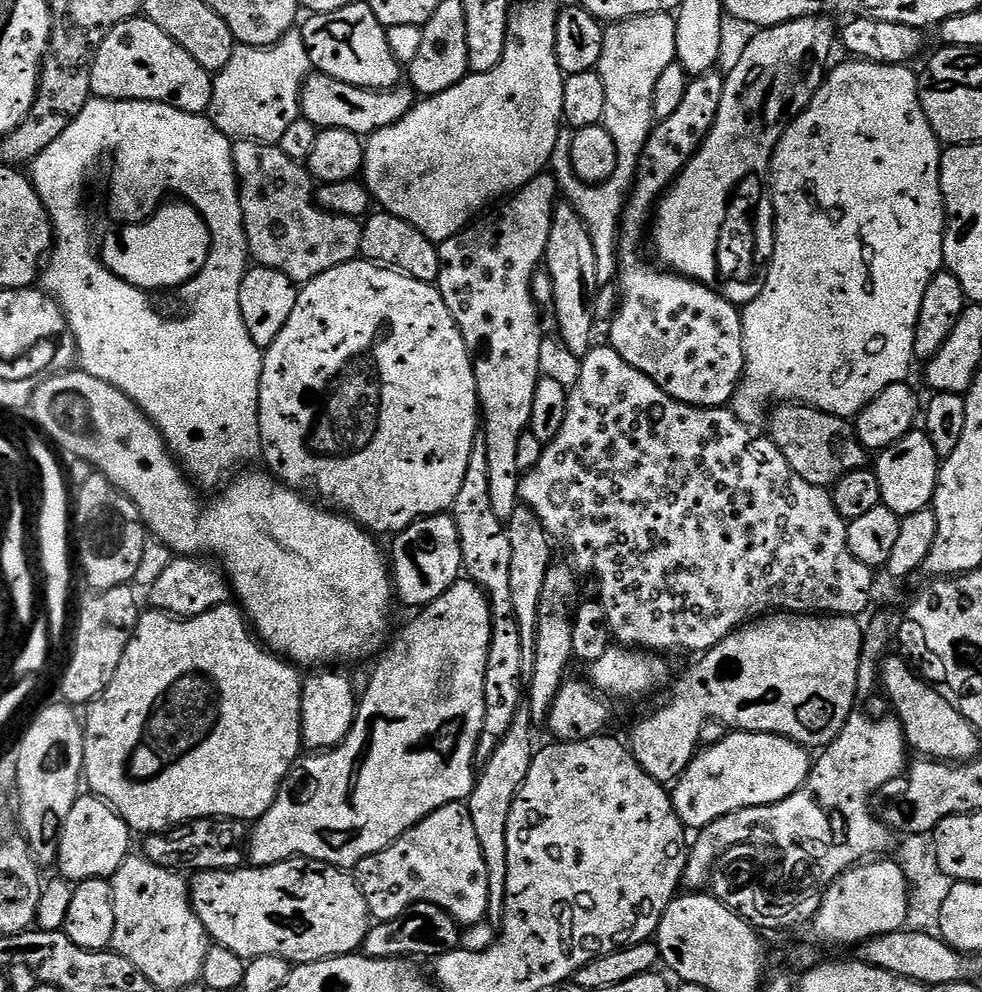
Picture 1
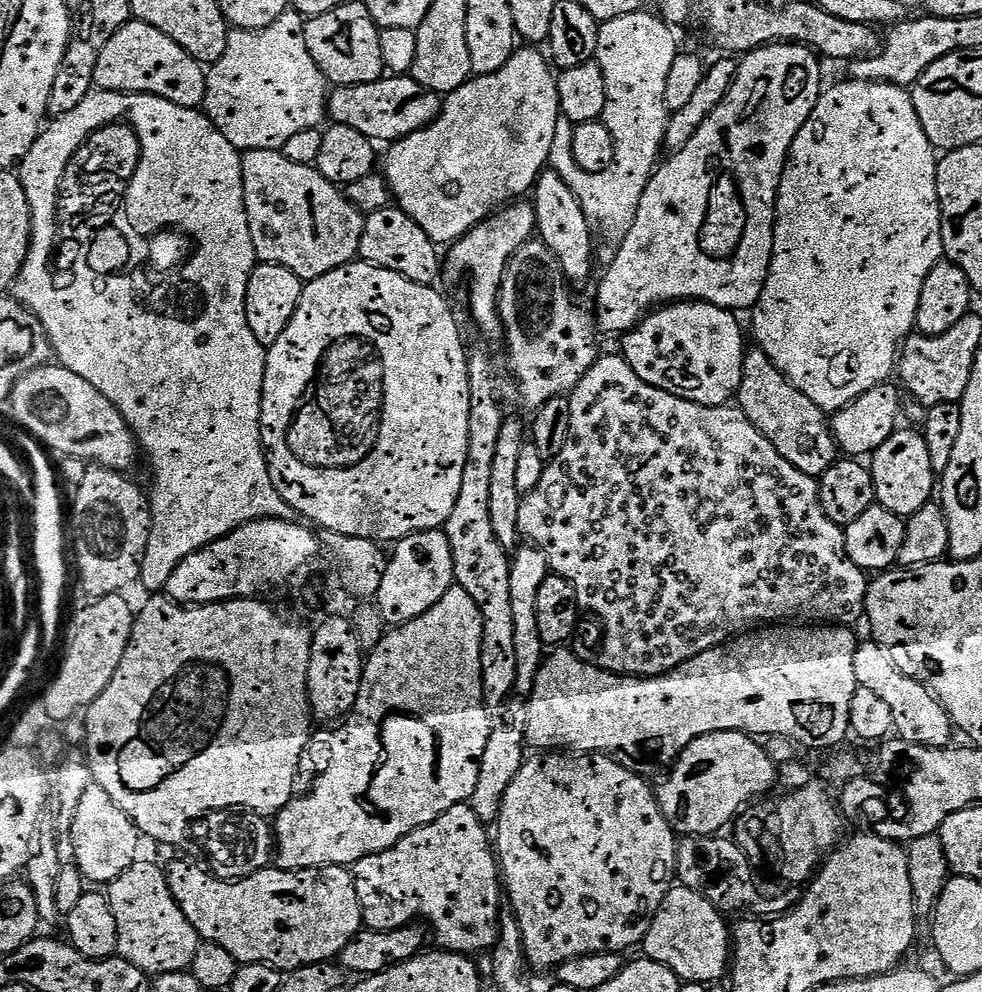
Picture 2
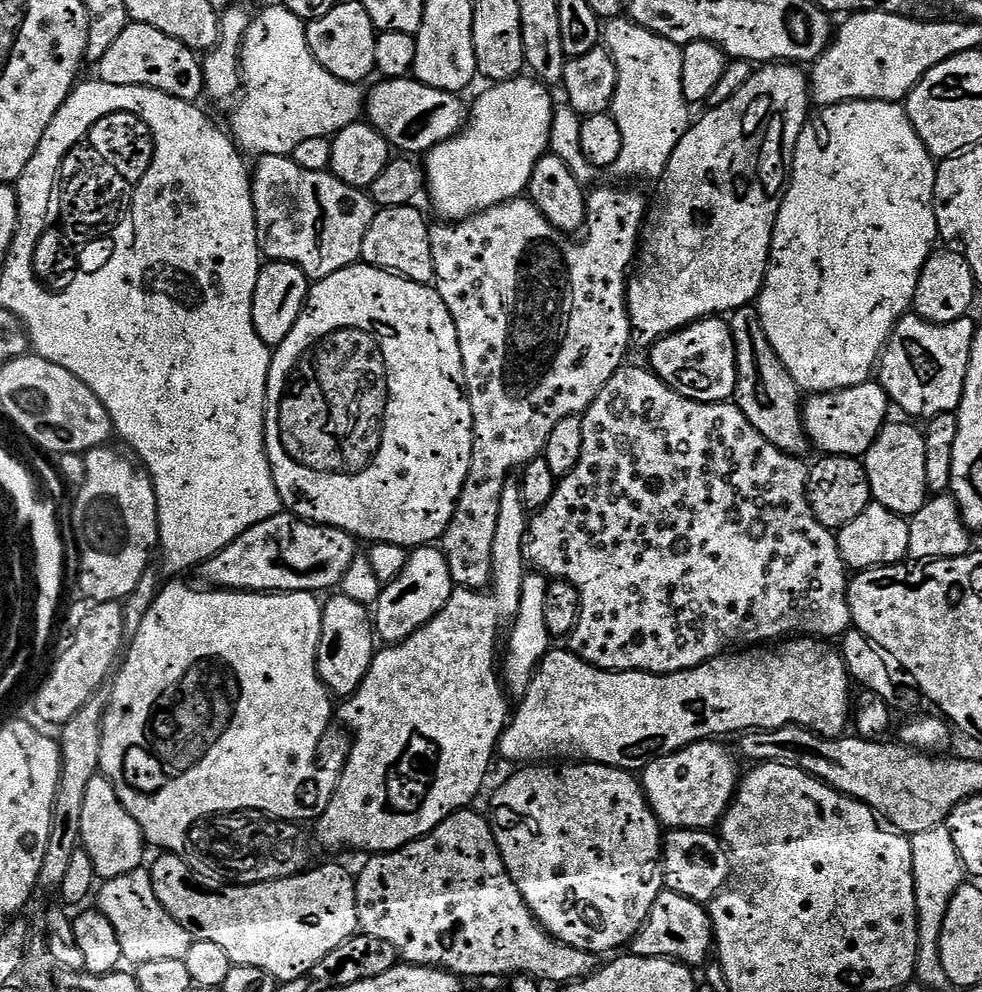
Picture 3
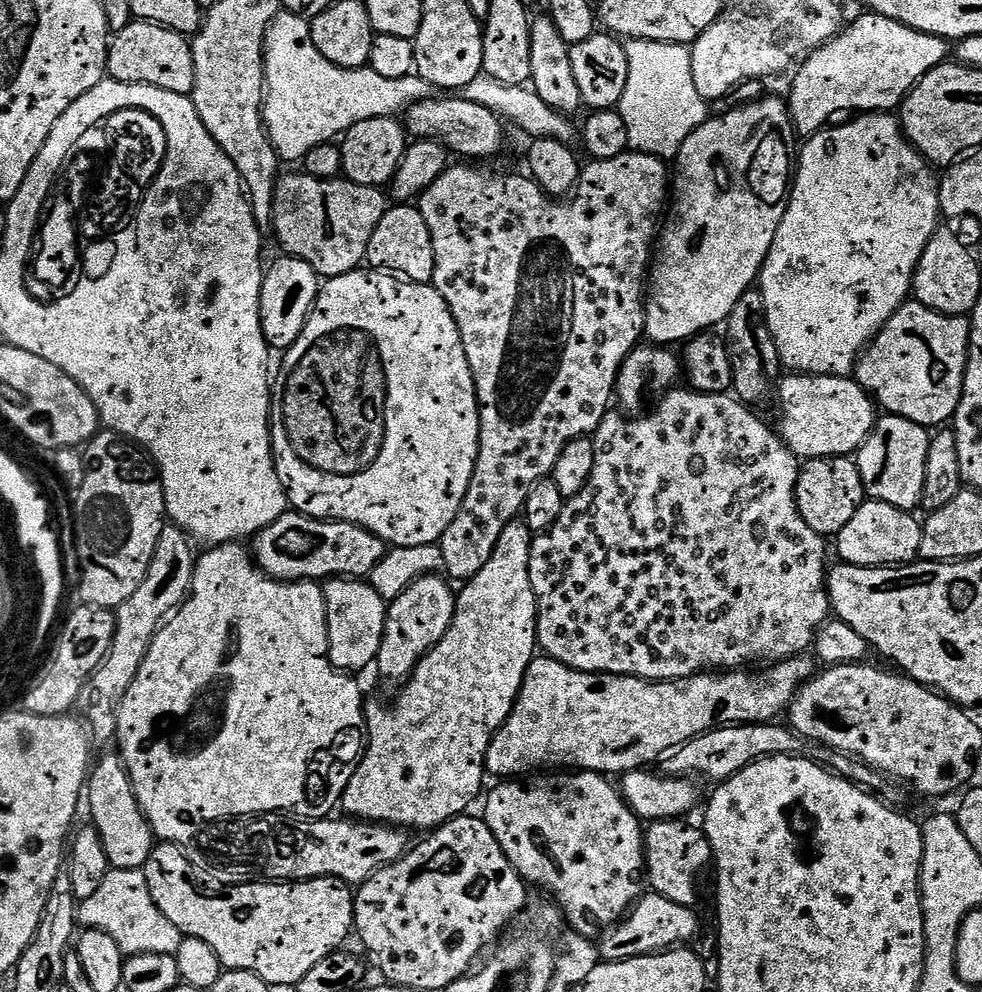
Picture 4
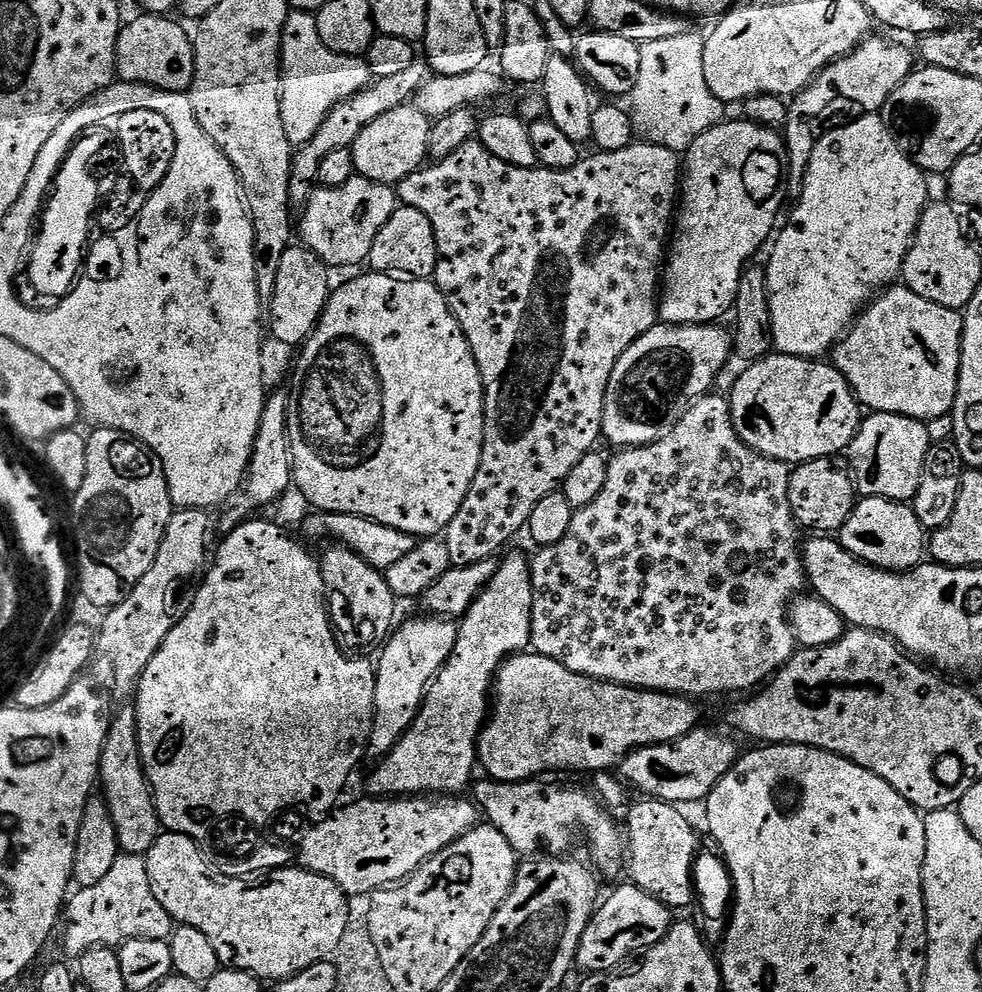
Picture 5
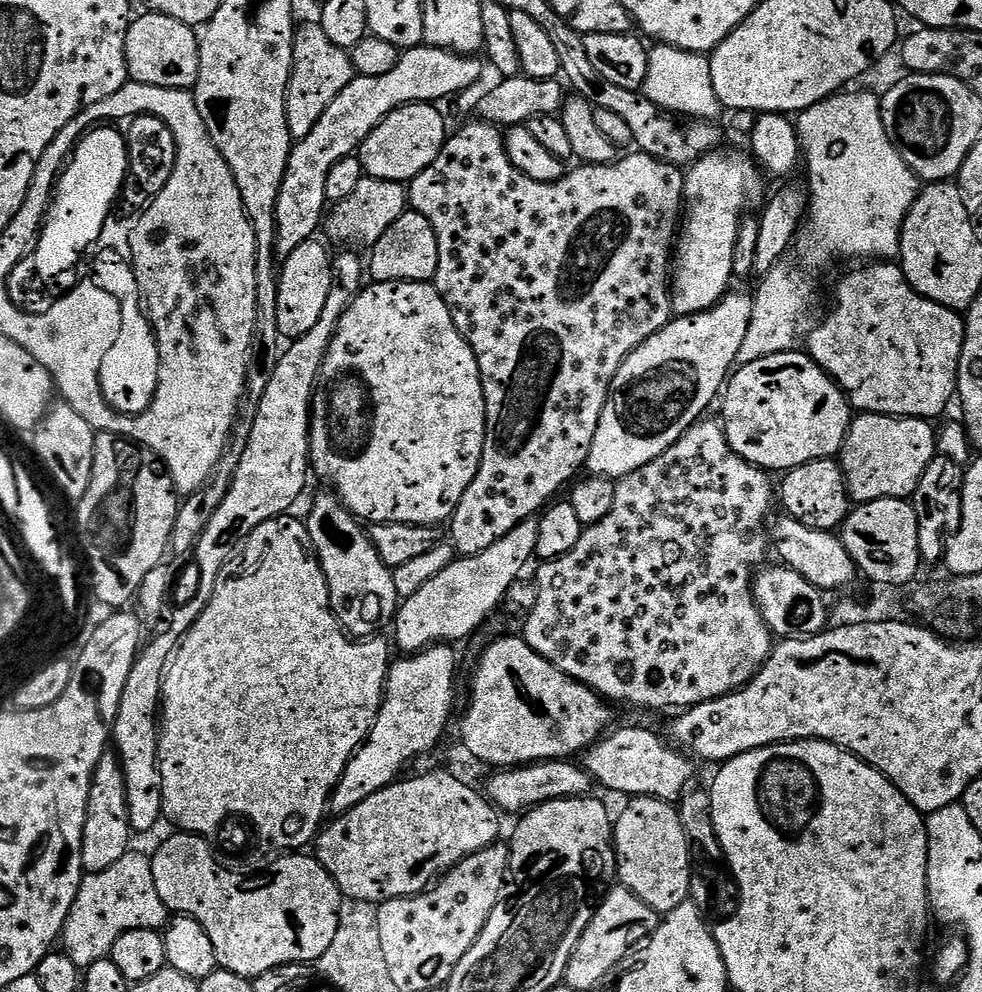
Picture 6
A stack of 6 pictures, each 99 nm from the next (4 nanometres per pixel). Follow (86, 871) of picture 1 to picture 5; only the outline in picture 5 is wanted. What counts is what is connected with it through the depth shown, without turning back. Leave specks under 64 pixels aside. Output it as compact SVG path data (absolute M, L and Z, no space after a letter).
M132 706L124 707L128 708L111 717L108 737L104 739L104 749L100 755L98 784L101 789L104 787L102 799L108 804L110 818L114 818L121 853L144 856L160 837L162 825L156 812L156 799L152 797L152 787L148 785L148 776L140 757L136 709Z

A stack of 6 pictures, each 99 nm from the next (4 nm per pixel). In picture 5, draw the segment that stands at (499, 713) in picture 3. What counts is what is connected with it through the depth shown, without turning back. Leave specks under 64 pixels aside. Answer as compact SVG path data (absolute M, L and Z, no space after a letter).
M512 552L503 561L499 561L494 578L490 578L488 585L476 595L476 600L470 606L470 610L459 621L458 638L454 642L454 650L450 654L450 658L442 666L442 670L432 679L432 683L428 686L428 692L424 695L424 704L420 708L416 720L406 730L406 734L395 746L388 751L388 755L379 761L380 764L372 772L372 777L368 780L368 788L373 797L376 798L403 798L405 796L422 796L425 794L460 794L463 793L463 788L468 783L471 785L472 771L477 771L478 768L478 741L481 731L490 715L490 693L494 688L494 681L497 672L504 665L505 660L509 656L515 656L523 653L525 649L532 643L532 565L529 557L523 556L520 552Z

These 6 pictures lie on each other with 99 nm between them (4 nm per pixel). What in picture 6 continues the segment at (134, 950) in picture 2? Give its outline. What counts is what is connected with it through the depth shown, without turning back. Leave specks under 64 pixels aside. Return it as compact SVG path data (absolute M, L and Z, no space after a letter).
M129 850L125 856L118 858L118 862L114 862L114 866L106 866L106 870L101 872L89 872L81 880L74 906L70 906L70 914L64 923L62 951L70 958L70 962L83 970L94 962L105 959L122 934L130 930L160 930L167 925L169 919L168 907L162 902L162 898L158 898L158 888L154 886L151 859L136 850Z

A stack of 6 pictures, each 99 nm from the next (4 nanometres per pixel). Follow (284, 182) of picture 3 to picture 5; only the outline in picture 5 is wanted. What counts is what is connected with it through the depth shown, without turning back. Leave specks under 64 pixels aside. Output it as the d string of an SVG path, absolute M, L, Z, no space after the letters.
M352 176L350 182L346 182L337 188L317 187L308 196L306 203L302 205L301 214L298 216L298 236L302 239L303 247L309 248L322 263L329 269L352 268L355 264L363 265L368 259L370 250L374 246L374 238L378 238L378 230L390 222L398 207L398 197L395 187L390 184L379 184L373 180L367 180L365 176Z

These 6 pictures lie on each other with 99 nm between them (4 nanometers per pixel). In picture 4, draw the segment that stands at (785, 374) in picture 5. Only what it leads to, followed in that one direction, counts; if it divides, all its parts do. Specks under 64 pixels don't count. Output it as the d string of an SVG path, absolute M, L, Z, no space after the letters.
M788 374L780 384L778 435L788 449L804 460L852 456L868 440L878 419L878 408L862 385L848 376Z

